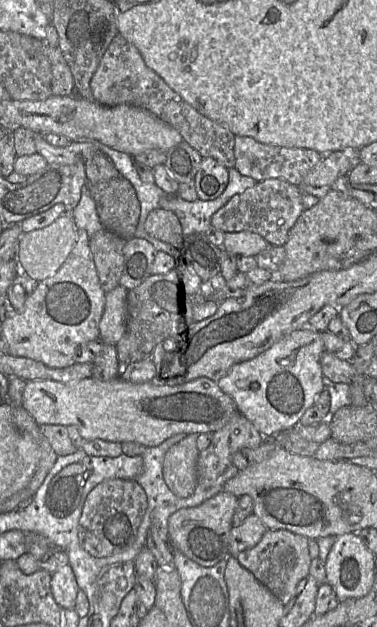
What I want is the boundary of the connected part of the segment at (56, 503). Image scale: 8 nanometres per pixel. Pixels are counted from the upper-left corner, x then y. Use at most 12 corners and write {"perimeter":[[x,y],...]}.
{"perimeter":[[66,466],[51,481],[46,505],[58,518],[79,505],[89,472]]}

